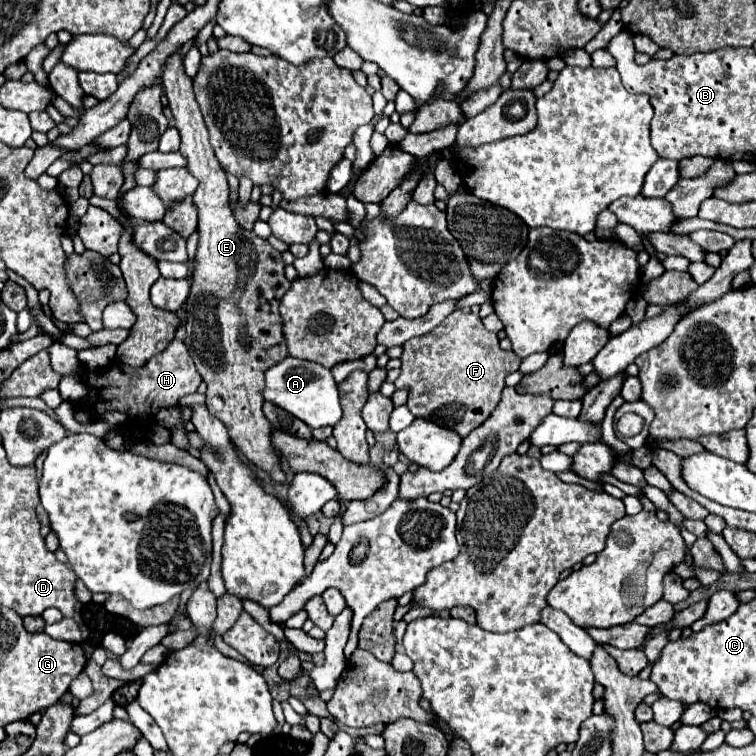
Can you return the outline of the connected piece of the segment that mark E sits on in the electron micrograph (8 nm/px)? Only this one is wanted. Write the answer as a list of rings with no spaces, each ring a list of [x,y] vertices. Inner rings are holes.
[[[175,54],[171,62],[167,62],[167,74],[163,74],[165,96],[169,100],[169,108],[173,110],[175,128],[181,134],[181,148],[179,152],[187,158],[187,168],[195,178],[199,178],[199,188],[193,192],[195,206],[199,210],[199,248],[195,256],[195,274],[191,276],[191,294],[185,302],[187,310],[187,324],[185,324],[185,346],[189,356],[193,358],[201,378],[207,384],[207,408],[213,416],[217,416],[227,432],[231,442],[237,450],[259,470],[265,470],[273,482],[285,484],[285,472],[281,470],[279,456],[271,444],[273,426],[265,418],[261,404],[263,404],[263,386],[265,386],[265,372],[283,362],[289,352],[283,336],[283,320],[279,316],[279,300],[289,290],[291,282],[285,278],[285,262],[281,252],[277,252],[265,238],[259,238],[253,232],[239,228],[229,208],[229,186],[219,160],[213,154],[209,144],[209,134],[199,110],[199,104],[193,94],[193,80],[183,72],[183,56]]]

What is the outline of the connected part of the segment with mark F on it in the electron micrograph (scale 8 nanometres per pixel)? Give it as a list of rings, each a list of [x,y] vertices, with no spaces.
[[[455,310],[429,334],[405,342],[401,362],[401,374],[395,386],[409,390],[407,408],[411,414],[465,436],[495,410],[505,378],[519,370],[521,358],[513,350],[501,350],[497,334],[489,332],[477,314]]]

